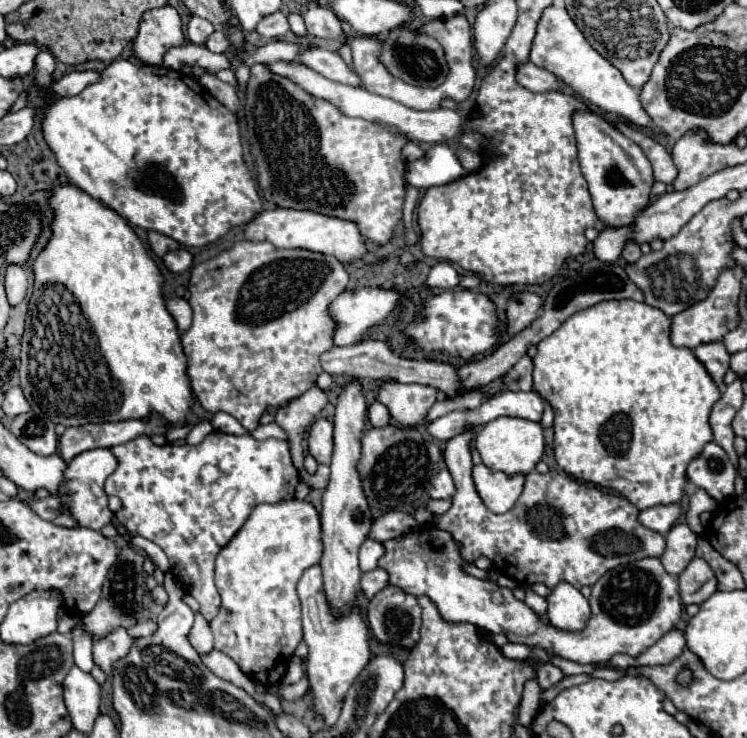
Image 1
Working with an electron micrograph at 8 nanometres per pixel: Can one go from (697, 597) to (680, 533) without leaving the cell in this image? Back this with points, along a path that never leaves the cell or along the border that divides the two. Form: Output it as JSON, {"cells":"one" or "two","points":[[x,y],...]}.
{"cells":"two","points":[[678,577],[683,573],[683,570],[687,568],[687,566],[691,563],[691,560],[693,560],[693,558],[695,557]]}

